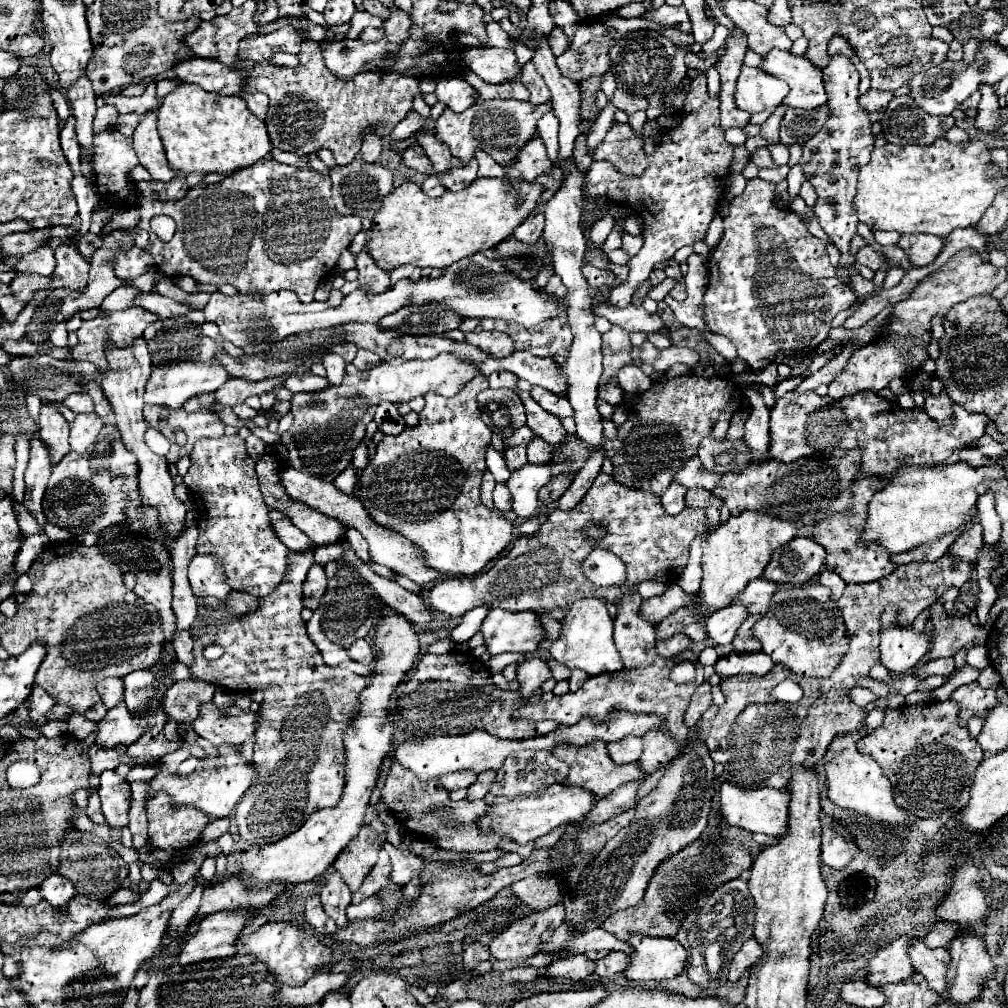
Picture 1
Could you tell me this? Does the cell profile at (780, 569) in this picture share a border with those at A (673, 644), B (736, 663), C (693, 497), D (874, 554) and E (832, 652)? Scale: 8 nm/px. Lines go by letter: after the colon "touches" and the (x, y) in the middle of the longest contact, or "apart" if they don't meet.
A: apart
B: apart
C: apart
D: touches (824, 549)
E: touches (798, 585)

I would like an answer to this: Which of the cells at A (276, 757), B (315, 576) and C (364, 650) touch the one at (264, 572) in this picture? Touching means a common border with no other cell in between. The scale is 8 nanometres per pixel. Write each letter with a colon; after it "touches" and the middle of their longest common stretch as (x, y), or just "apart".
A: touches (282, 577)
B: apart
C: apart

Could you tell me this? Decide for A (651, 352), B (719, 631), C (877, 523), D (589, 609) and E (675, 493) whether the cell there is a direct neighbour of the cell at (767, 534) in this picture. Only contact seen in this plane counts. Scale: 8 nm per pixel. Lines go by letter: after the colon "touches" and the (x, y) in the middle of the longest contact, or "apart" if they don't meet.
A: apart
B: touches (718, 610)
C: apart
D: apart
E: apart

